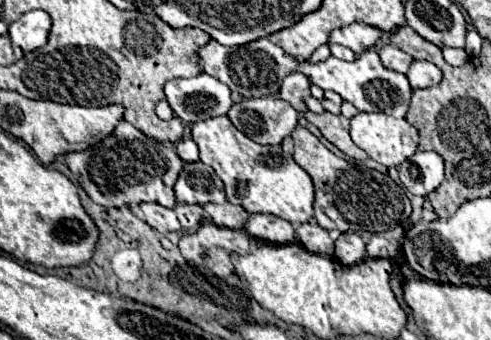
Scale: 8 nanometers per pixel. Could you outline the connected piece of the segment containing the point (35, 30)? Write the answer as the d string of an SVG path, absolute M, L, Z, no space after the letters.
M28 11L20 19L12 21L8 25L10 39L16 47L22 51L34 51L38 47L44 47L48 41L48 33L52 27L52 19L46 11Z

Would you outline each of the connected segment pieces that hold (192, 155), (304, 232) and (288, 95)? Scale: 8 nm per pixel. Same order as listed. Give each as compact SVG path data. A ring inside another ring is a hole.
M192 139L180 141L180 143L178 143L178 157L180 157L182 161L186 161L186 163L198 161L198 147L196 147L196 143L194 143Z
M314 223L296 225L296 239L304 249L308 249L310 253L320 253L320 255L330 253L332 245L334 245L328 231L322 229L320 225L314 225Z
M302 73L288 75L282 83L282 89L278 93L278 97L286 99L298 113L306 113L306 99L311 96L311 83L309 79Z

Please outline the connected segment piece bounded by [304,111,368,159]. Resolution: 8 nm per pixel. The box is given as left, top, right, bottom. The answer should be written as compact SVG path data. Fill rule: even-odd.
M328 111L324 115L316 115L316 113L306 113L304 115L310 123L314 123L322 135L332 141L342 153L346 153L348 157L352 159L366 159L368 155L364 151L360 151L360 147L356 147L348 135L348 127L350 127L350 121L344 117L344 115L330 115Z

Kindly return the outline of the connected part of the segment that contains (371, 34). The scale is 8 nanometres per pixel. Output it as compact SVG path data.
M352 23L348 27L340 27L340 29L330 31L328 41L350 47L354 53L362 53L362 51L374 47L374 43L380 39L380 35L382 35L380 29L360 27L360 23Z

